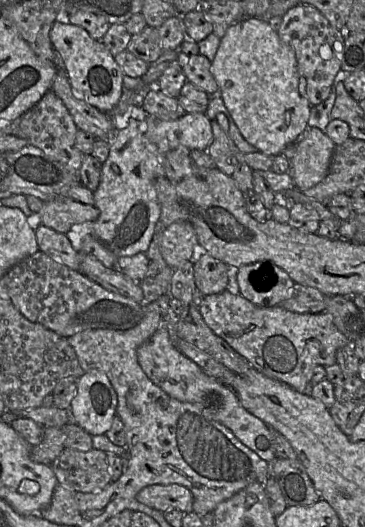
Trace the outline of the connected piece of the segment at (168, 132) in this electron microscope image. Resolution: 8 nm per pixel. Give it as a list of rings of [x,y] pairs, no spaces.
[[[185,113],[171,120],[150,115],[145,120],[131,118],[125,128],[115,133],[109,156],[102,166],[100,184],[93,192],[99,209],[93,235],[116,258],[146,253],[159,226],[161,205],[156,181],[165,176],[164,154],[179,146],[207,151],[212,141],[211,120],[205,113]]]

